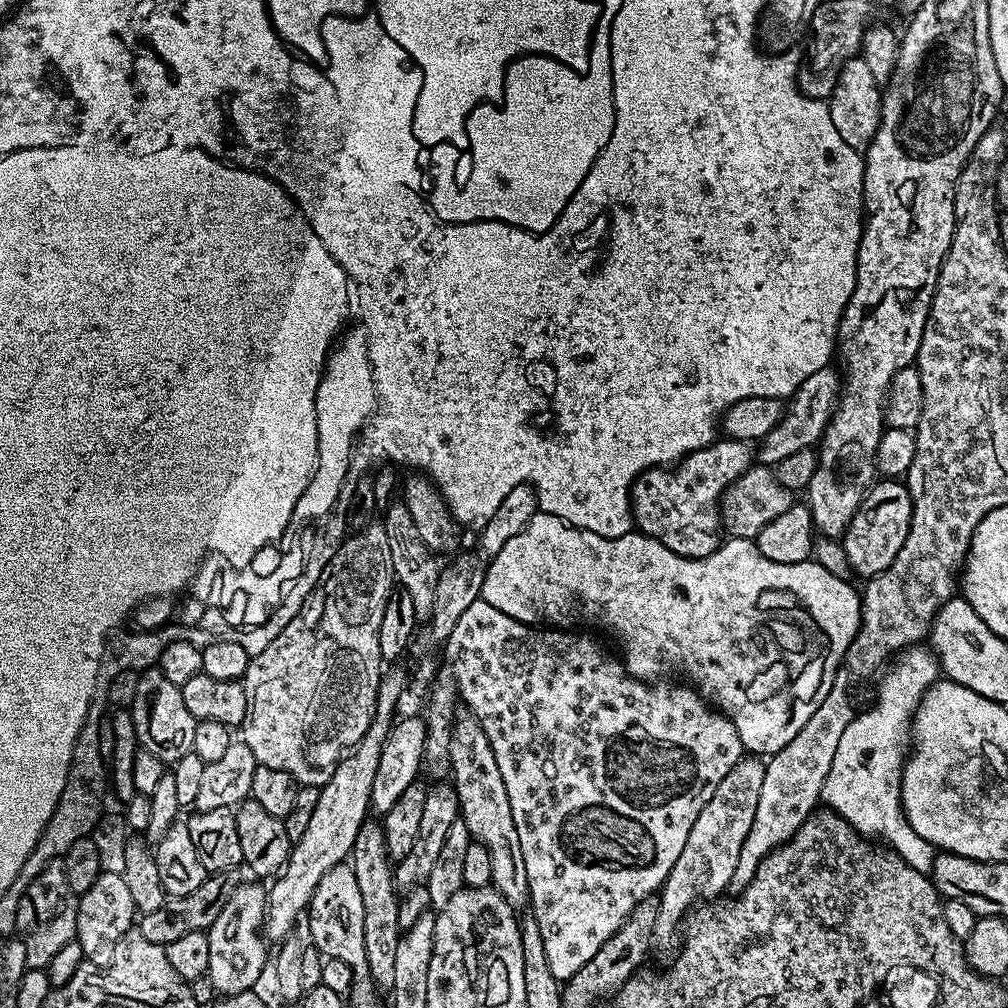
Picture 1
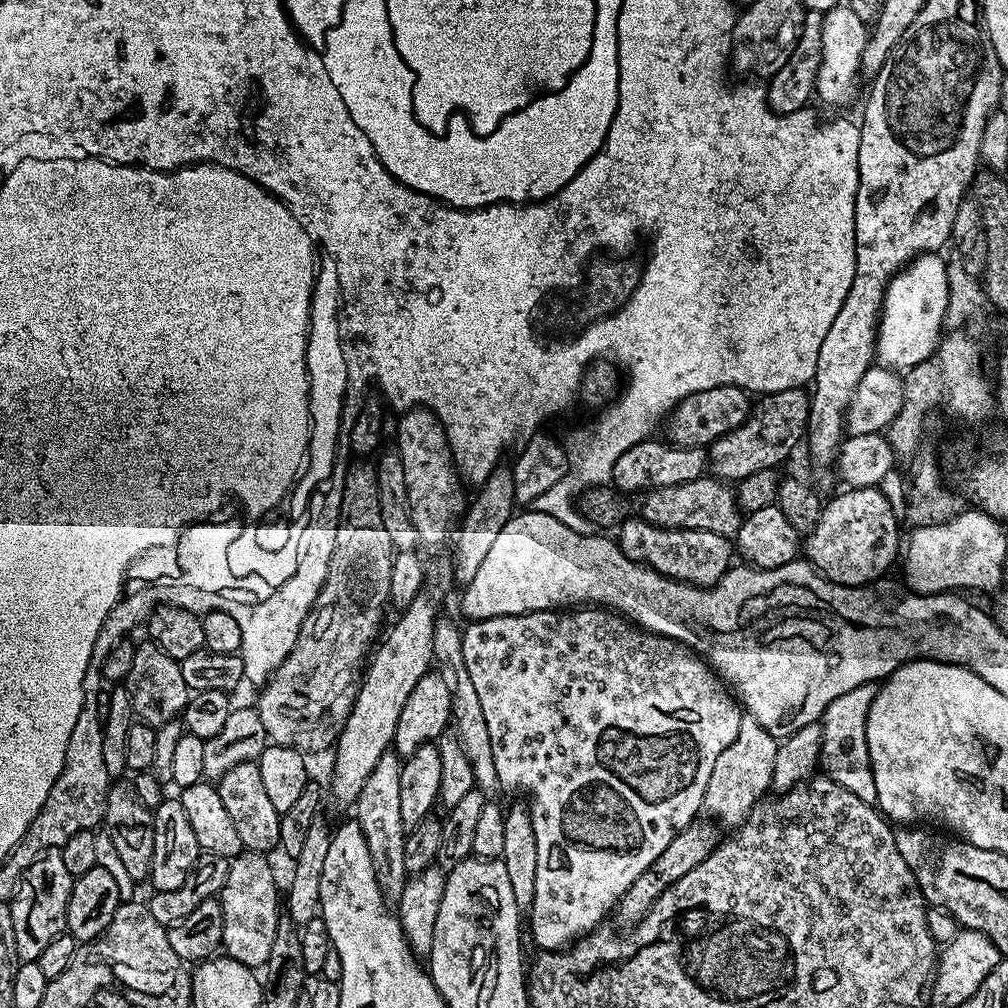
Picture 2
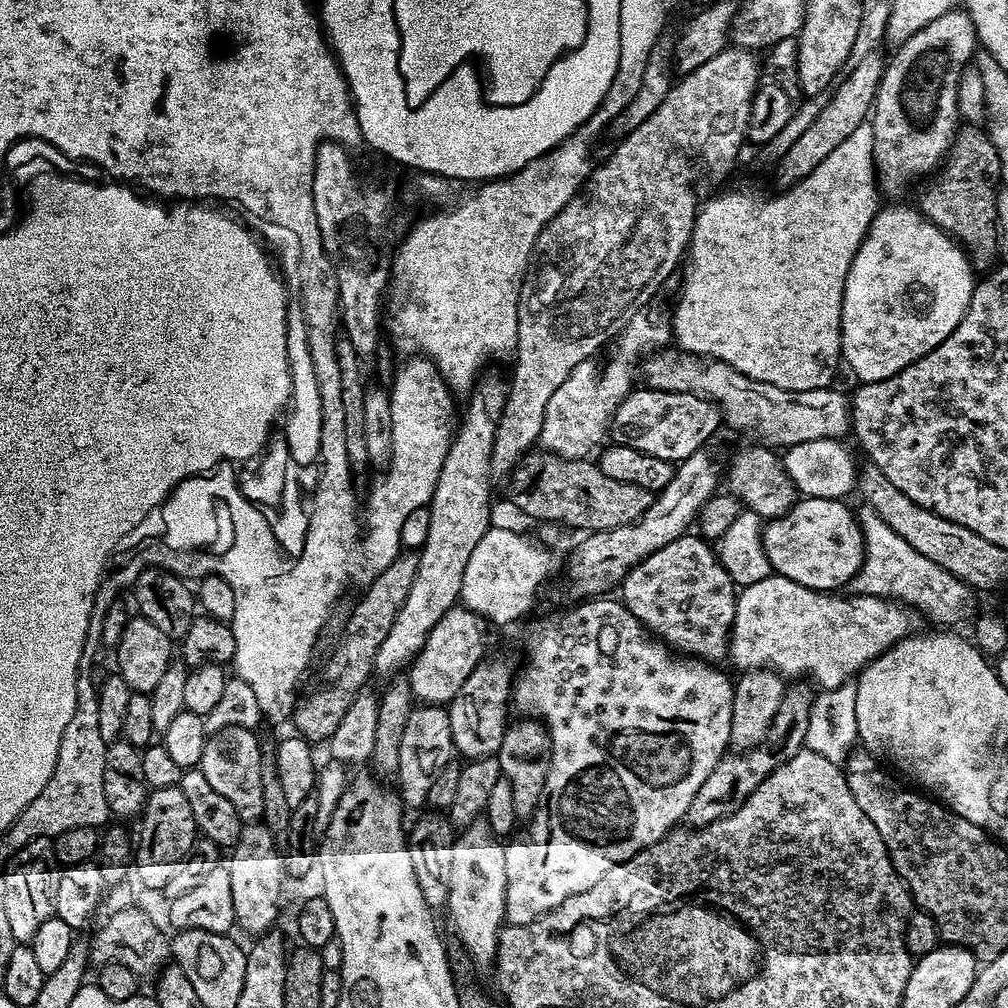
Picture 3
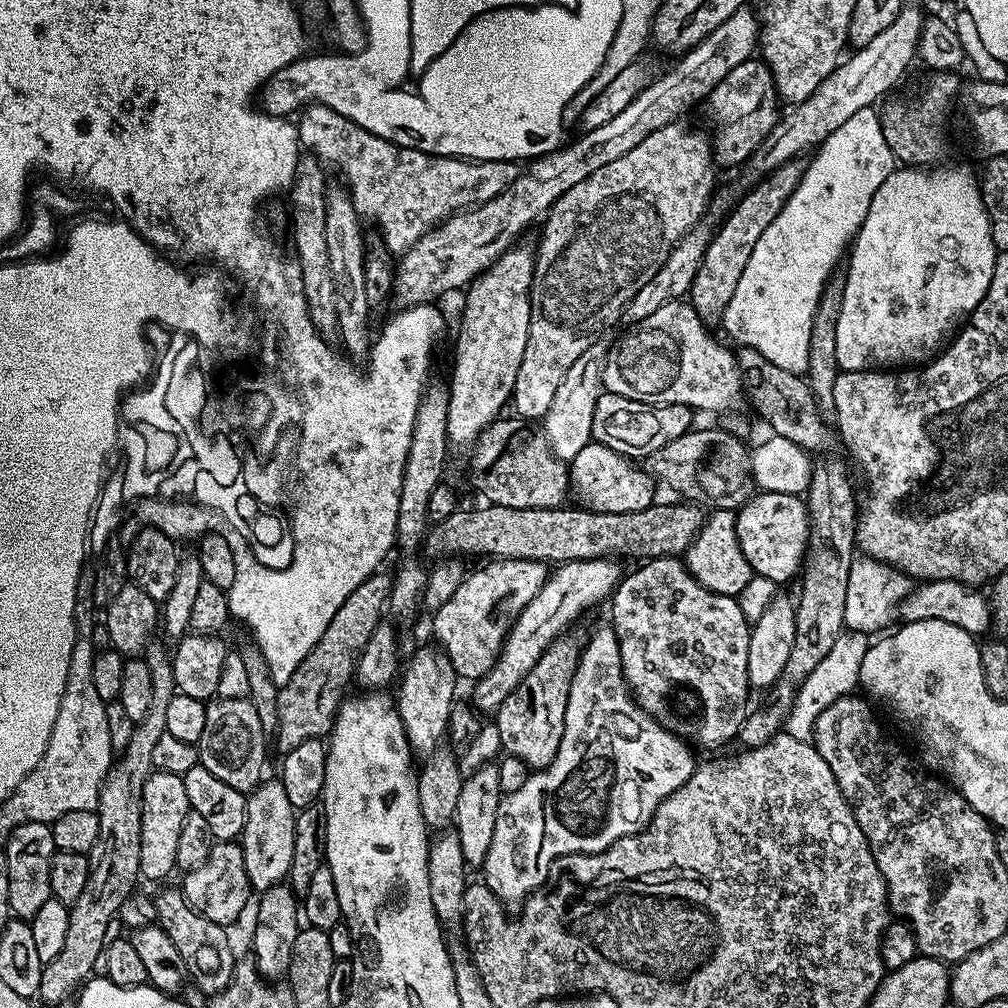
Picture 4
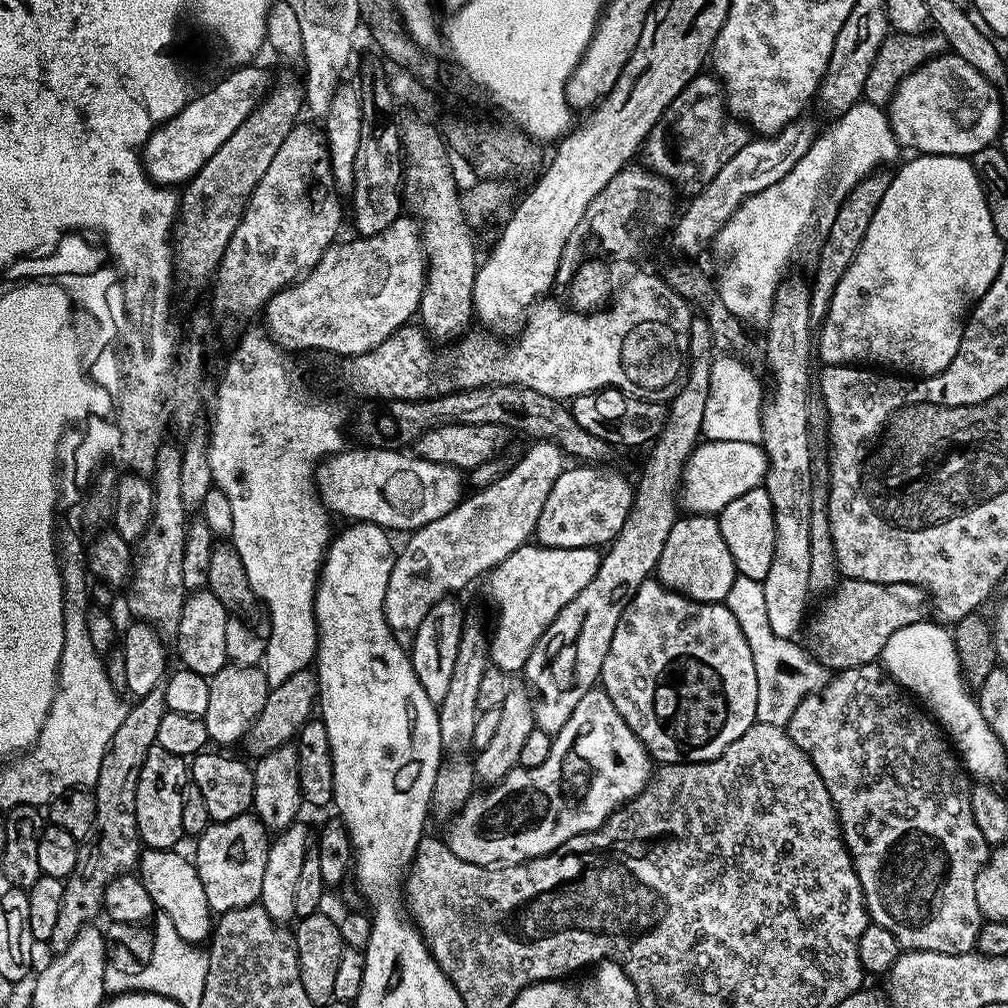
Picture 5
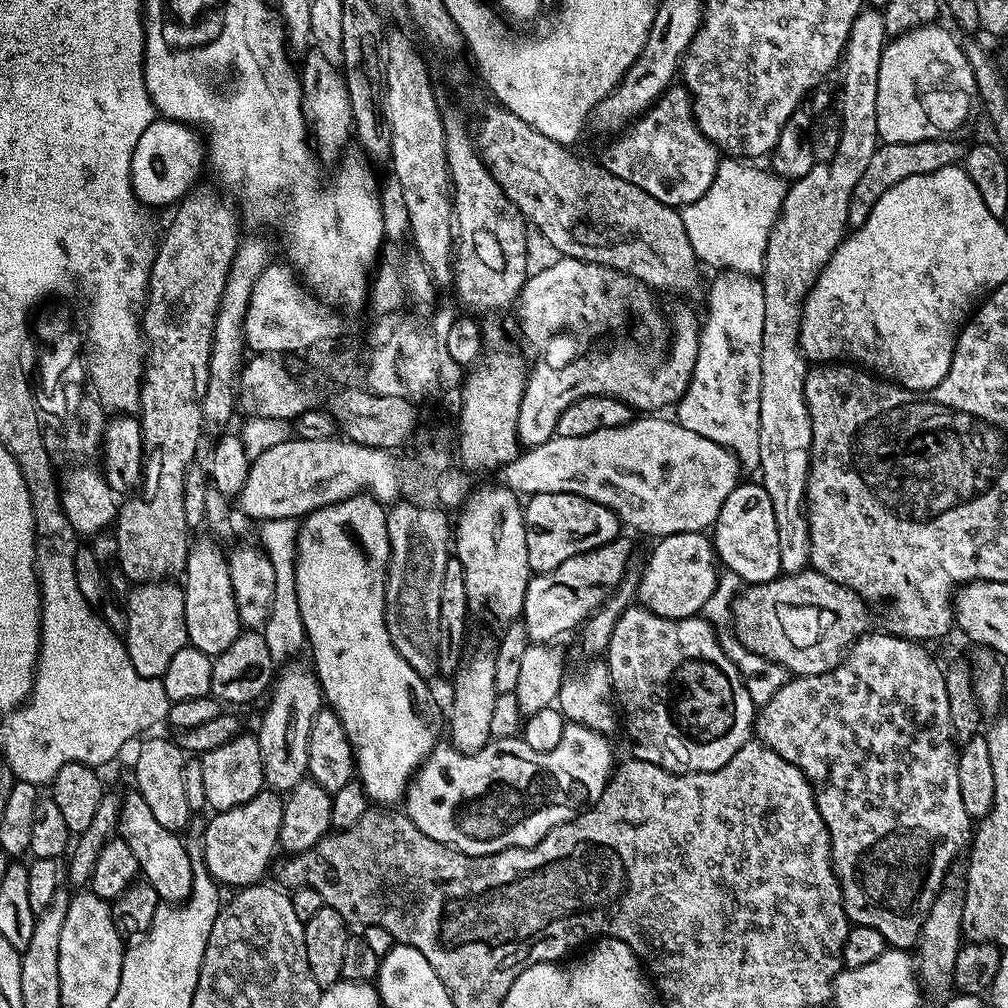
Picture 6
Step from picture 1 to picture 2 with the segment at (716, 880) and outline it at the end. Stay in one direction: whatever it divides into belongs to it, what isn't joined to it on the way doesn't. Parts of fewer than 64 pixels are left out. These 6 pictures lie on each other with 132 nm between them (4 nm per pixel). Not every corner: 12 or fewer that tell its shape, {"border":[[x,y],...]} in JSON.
{"border":[[753,716],[718,754],[703,811],[739,828],[769,795],[777,747]]}

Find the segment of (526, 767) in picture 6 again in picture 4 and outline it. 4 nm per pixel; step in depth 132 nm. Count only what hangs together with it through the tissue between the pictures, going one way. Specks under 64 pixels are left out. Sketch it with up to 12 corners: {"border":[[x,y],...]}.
{"border":[[616,631],[558,754],[501,799],[483,879],[519,914],[560,856],[641,832],[696,773],[637,706]]}

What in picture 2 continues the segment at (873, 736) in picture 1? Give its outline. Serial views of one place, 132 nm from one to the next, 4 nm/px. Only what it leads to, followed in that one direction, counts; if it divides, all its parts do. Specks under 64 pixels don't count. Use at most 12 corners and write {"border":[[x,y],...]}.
{"border":[[873,685],[834,698],[822,717],[827,775],[876,798],[866,724]]}

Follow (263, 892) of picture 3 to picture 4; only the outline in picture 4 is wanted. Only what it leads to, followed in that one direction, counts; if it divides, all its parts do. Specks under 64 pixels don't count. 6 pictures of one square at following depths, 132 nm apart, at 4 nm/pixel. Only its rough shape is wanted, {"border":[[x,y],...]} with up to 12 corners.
{"border":[[279,779],[247,793],[238,843],[262,893],[289,875],[294,809]]}

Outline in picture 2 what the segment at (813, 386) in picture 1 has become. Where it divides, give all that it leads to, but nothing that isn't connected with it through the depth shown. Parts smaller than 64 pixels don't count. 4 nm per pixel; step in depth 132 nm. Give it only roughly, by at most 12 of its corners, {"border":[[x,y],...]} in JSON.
{"border":[[804,388],[761,395],[707,449],[715,479],[779,469],[803,445]]}

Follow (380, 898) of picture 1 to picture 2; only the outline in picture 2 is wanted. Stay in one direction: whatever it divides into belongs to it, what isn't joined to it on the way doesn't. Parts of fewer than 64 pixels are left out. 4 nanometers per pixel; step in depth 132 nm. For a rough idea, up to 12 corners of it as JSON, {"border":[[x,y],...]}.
{"border":[[401,757],[370,770],[354,818],[385,900],[409,874],[400,809]]}

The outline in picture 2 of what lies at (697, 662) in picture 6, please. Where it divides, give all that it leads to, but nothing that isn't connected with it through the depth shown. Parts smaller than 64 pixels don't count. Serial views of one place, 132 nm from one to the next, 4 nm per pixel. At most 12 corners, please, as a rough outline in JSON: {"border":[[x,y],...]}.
{"border":[[639,518],[618,543],[636,563],[697,588],[734,560],[727,536]]}

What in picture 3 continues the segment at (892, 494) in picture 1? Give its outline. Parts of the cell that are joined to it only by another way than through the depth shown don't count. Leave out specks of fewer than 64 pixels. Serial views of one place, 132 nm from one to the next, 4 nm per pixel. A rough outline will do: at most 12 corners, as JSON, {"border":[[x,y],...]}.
{"border":[[805,496],[763,525],[775,575],[848,585],[864,539],[843,499]]}

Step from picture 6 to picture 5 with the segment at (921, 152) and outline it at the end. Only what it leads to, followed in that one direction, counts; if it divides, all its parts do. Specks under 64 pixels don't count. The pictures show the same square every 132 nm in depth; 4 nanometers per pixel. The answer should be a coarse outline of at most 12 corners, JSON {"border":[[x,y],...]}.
{"border":[[871,172],[837,204],[810,279],[823,324],[870,230],[889,173]]}

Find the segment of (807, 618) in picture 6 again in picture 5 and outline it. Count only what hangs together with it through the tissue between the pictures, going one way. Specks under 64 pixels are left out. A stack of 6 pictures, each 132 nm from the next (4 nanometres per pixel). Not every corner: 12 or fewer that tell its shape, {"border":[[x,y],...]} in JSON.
{"border":[[844,578],[807,621],[829,670],[877,663],[930,616],[906,582]]}

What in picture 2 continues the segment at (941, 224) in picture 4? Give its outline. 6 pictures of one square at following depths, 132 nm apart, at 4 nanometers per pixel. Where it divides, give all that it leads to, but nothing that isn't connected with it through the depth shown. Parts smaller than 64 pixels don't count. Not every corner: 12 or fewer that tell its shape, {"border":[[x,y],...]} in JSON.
{"border":[[917,256],[888,284],[875,363],[928,360],[946,328],[948,264]]}

